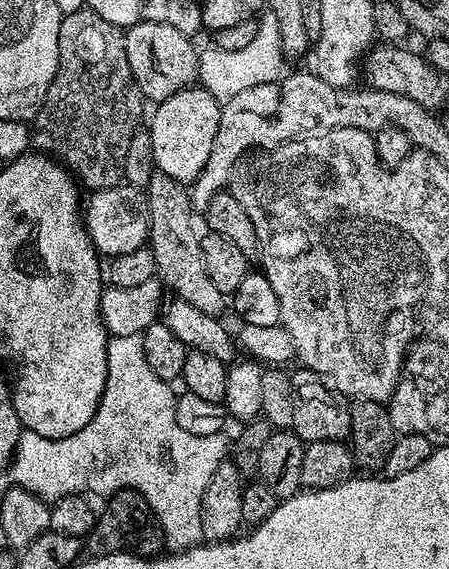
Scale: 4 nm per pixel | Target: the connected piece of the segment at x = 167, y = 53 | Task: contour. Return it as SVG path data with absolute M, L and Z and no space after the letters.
M143 21L137 25L127 26L124 33L124 46L126 47L126 59L130 63L130 71L142 91L145 102L159 103L170 99L178 91L195 86L200 76L200 55L193 38L186 36L178 27L170 27L166 23L154 23Z

